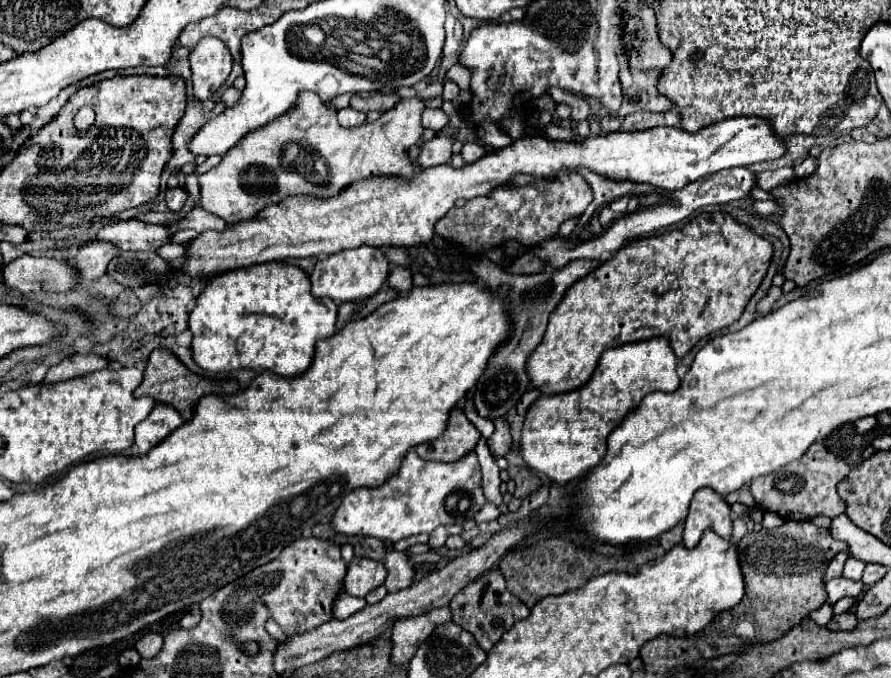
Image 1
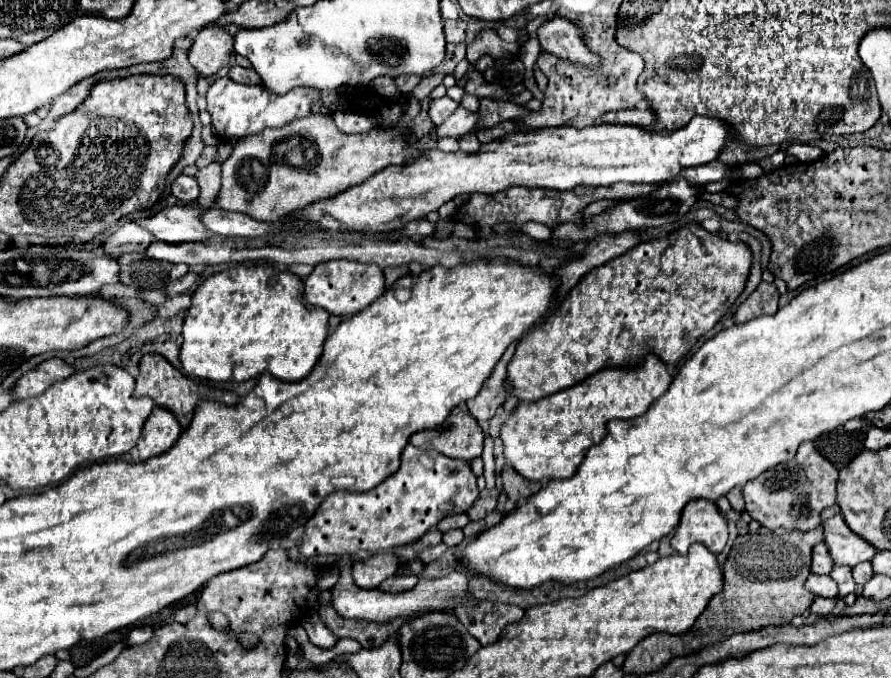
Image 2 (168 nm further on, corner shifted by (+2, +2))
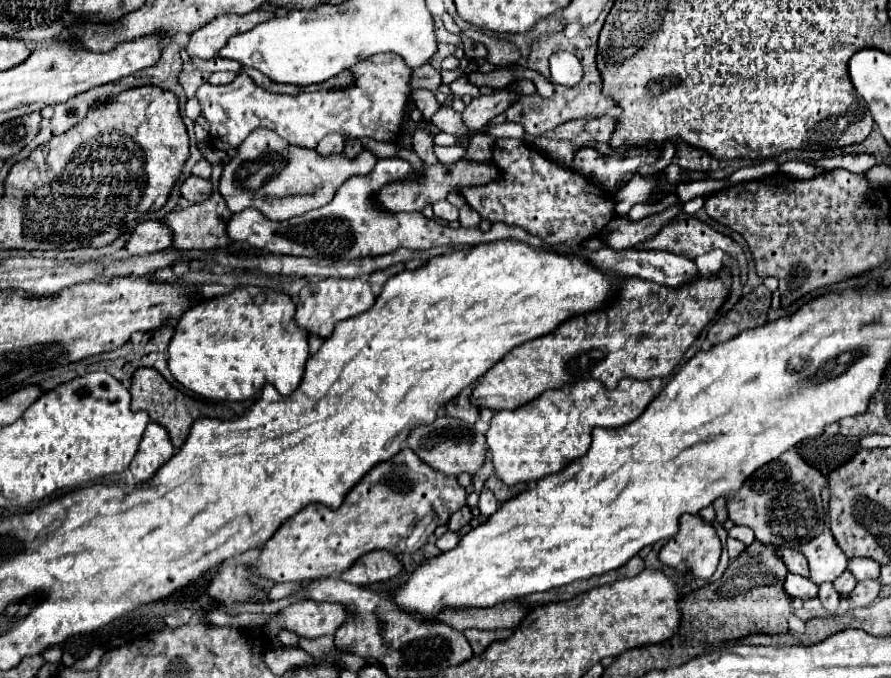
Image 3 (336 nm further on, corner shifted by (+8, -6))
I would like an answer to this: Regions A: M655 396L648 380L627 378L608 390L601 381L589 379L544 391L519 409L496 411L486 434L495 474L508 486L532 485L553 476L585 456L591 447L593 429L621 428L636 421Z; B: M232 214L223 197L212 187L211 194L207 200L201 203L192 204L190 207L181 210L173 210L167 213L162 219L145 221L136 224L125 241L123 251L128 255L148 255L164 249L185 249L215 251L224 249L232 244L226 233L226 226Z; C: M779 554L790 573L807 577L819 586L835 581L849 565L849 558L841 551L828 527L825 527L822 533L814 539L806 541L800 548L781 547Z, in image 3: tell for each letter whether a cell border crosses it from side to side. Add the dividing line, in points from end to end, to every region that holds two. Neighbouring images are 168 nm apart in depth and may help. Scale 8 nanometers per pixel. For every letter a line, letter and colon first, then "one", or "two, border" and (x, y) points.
A: one
B: two, border (158, 221), (169, 230), (171, 246)
C: two, border (798, 548), (807, 561), (808, 577)

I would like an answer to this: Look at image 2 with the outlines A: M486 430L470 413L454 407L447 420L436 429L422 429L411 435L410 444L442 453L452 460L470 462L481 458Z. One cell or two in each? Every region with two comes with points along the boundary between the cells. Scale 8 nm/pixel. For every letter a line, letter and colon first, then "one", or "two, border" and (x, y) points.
A: one

